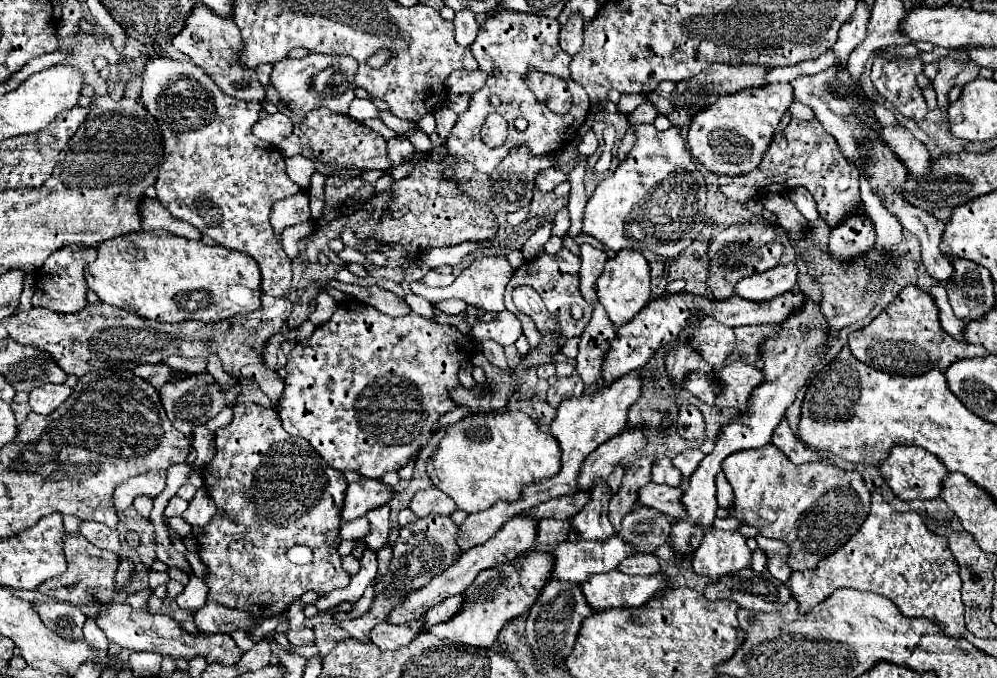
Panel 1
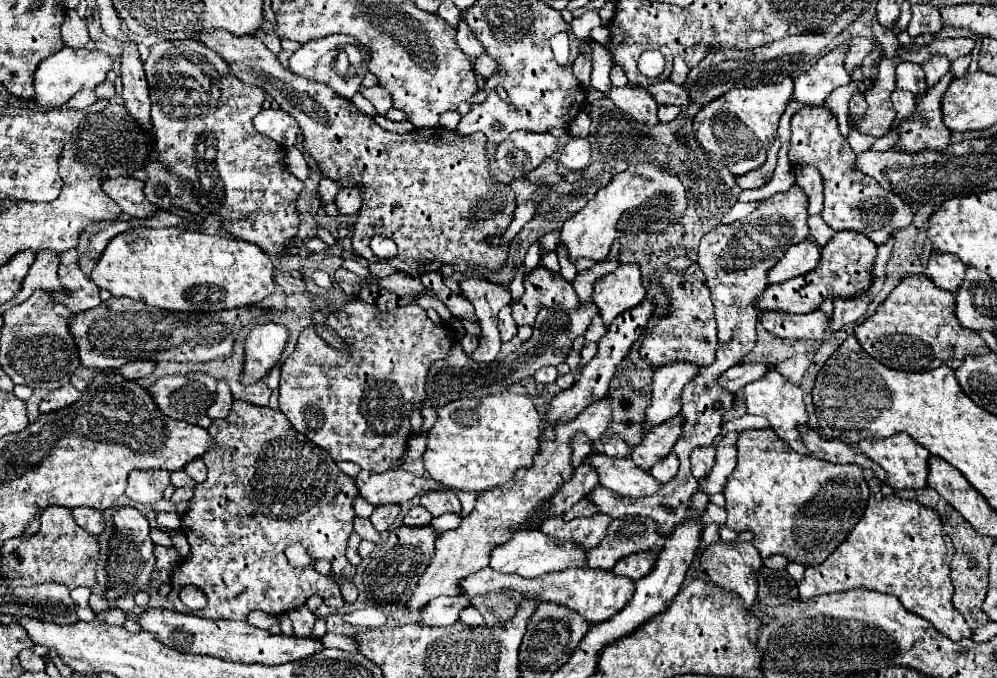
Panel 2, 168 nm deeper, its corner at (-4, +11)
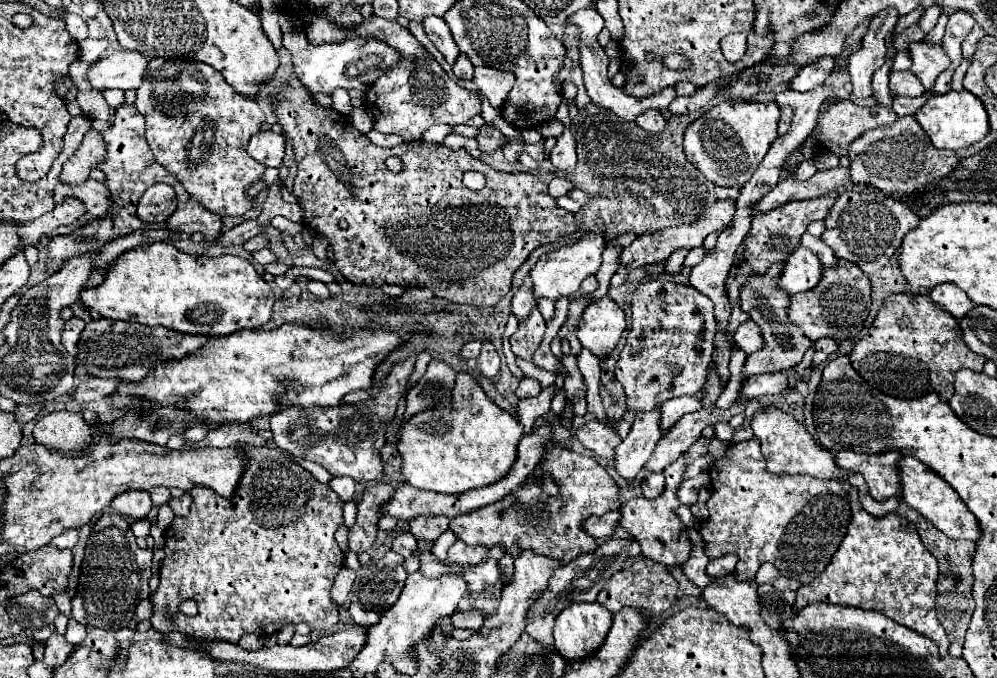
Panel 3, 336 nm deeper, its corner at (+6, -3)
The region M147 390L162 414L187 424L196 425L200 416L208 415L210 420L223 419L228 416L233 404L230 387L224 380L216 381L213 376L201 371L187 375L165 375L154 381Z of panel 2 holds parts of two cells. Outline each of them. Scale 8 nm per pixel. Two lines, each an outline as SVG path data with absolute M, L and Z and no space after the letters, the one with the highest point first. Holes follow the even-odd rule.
M196 371L184 376L165 375L147 390L162 414L196 425L215 400L217 381L213 376Z
M224 380L217 381L217 390L215 400L207 411L208 418L214 421L228 416L233 404L233 397L230 387Z

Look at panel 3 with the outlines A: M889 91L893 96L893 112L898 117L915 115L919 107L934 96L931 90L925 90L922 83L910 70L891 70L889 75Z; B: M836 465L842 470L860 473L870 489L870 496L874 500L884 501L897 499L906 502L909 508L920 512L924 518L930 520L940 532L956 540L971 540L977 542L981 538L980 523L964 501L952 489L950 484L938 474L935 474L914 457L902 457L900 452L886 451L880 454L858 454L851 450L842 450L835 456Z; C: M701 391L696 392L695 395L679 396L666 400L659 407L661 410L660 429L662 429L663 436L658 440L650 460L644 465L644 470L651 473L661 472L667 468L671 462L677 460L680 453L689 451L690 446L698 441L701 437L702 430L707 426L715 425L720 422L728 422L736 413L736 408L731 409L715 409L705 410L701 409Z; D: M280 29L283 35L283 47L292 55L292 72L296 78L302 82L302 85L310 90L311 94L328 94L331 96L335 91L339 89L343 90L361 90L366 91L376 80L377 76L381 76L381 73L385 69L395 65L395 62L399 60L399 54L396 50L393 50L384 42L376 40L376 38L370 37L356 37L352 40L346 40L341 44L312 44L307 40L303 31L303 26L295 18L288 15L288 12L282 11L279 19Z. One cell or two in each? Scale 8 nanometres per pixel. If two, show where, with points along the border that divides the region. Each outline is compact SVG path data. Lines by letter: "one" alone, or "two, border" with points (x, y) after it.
A: two, border (925, 90), (920, 95), (899, 95), (893, 97)
B: two, border (903, 457), (899, 463), (901, 498), (903, 500)
C: two, border (700, 409), (698, 408), (682, 415), (663, 433)
D: one

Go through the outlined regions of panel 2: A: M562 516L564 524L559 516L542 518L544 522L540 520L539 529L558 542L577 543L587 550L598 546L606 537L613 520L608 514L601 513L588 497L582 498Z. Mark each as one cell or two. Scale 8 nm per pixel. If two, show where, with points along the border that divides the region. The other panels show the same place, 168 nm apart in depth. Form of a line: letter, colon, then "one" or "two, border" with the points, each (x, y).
A: two, border (600, 513), (582, 517), (565, 521)

